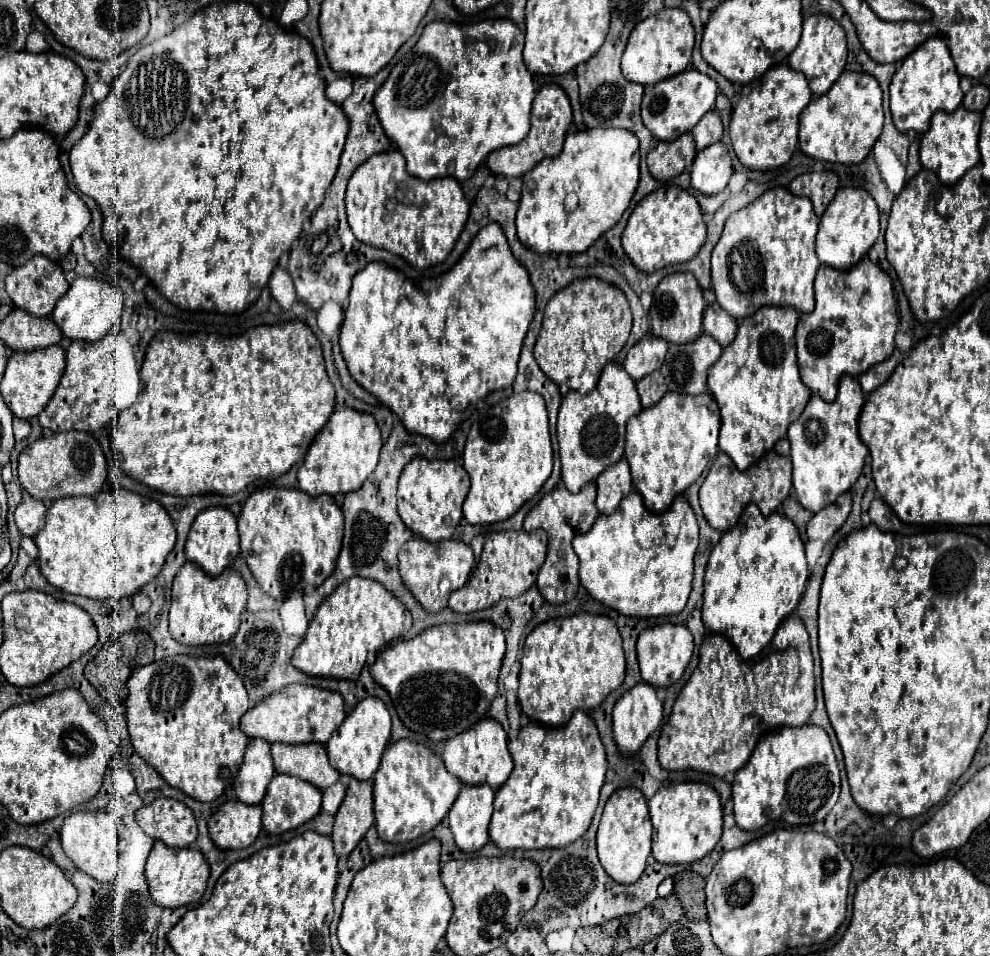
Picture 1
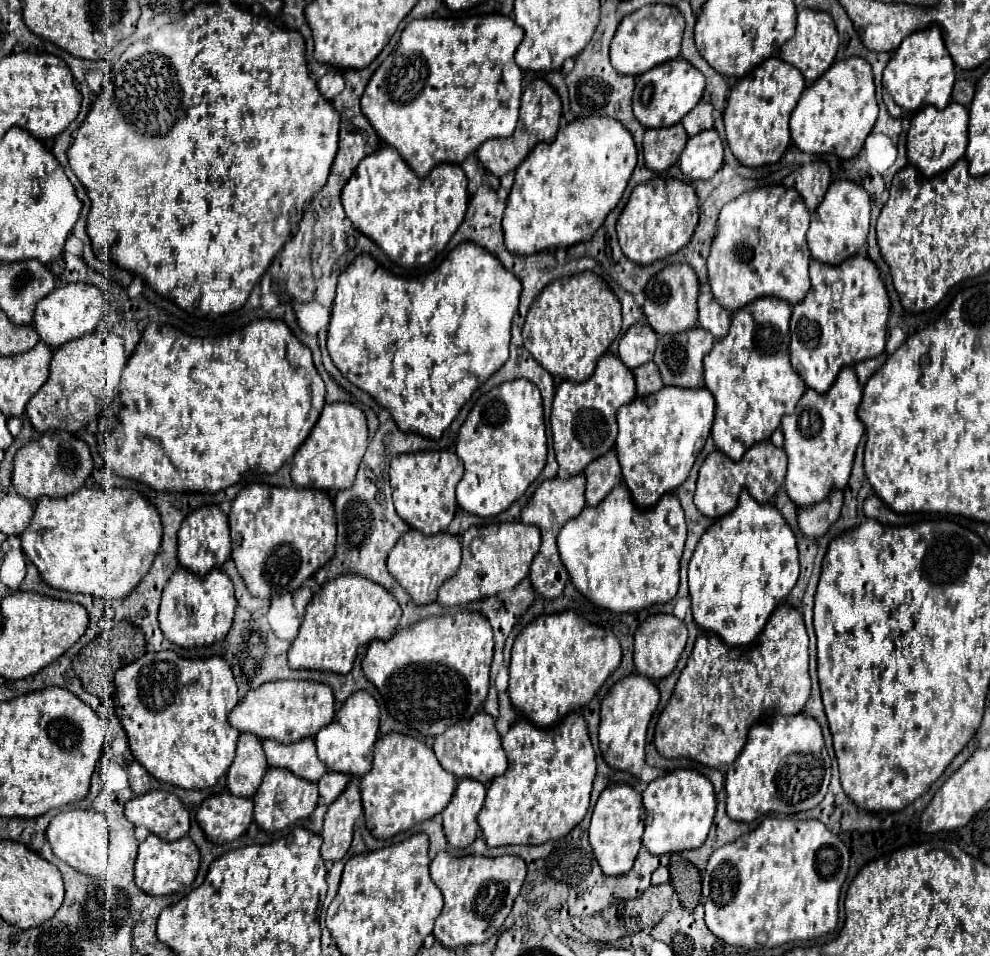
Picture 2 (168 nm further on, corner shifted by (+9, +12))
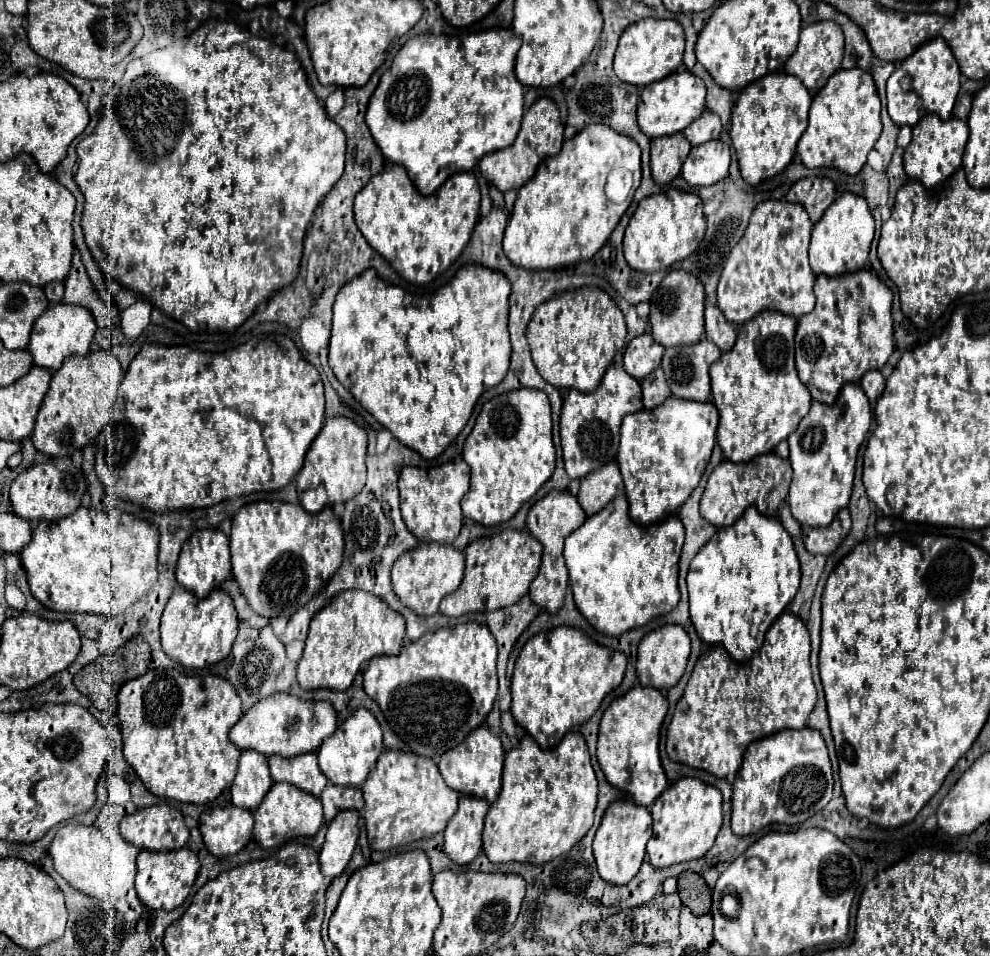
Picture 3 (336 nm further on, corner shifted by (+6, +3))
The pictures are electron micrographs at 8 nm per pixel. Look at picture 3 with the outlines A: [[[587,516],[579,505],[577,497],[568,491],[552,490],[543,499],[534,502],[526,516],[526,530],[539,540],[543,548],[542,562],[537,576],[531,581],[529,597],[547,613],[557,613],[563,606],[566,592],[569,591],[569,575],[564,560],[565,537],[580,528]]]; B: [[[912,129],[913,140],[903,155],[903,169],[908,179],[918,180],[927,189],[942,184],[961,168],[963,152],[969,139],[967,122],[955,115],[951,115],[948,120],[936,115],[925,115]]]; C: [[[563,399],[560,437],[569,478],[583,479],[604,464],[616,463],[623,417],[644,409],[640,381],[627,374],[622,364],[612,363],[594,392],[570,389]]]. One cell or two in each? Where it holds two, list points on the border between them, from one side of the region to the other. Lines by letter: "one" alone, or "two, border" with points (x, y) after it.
A: one
B: one
C: one

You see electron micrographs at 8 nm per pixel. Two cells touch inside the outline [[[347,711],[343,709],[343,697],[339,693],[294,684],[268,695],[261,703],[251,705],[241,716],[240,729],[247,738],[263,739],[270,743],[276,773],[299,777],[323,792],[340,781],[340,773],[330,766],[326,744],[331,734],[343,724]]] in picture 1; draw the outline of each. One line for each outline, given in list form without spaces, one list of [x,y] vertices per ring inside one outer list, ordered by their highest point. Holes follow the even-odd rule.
[[[294,684],[268,695],[261,703],[251,705],[241,716],[240,729],[247,738],[263,739],[270,744],[321,743],[326,746],[331,734],[343,724],[347,711],[348,709],[343,709],[343,697],[339,693],[310,685]]]
[[[321,743],[270,746],[276,773],[299,777],[322,792],[340,781],[340,773],[330,766],[326,746]]]

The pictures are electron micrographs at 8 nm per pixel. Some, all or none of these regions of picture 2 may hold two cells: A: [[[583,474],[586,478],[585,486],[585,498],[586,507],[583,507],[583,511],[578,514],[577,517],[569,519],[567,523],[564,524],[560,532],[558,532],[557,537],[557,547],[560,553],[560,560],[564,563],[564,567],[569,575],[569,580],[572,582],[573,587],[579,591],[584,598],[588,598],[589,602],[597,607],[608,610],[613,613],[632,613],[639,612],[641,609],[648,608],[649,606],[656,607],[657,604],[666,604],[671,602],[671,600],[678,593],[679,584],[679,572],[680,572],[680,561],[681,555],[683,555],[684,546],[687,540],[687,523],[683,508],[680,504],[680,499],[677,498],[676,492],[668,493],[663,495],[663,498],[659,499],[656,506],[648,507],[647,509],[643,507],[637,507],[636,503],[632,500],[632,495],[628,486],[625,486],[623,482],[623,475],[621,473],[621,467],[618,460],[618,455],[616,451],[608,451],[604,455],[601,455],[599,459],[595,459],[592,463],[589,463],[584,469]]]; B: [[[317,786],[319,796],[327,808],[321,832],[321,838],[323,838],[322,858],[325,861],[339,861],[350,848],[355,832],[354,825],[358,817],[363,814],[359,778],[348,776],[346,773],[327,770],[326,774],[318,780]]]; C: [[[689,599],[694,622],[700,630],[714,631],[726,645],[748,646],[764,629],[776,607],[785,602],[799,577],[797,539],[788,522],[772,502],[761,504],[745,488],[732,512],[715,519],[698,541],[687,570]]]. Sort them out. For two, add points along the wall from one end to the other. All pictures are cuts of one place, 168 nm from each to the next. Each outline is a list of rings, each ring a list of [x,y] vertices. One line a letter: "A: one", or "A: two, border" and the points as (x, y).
A: two, border (623, 483), (614, 486), (598, 504), (587, 506)
B: two, border (351, 776), (342, 792), (326, 807)
C: one

